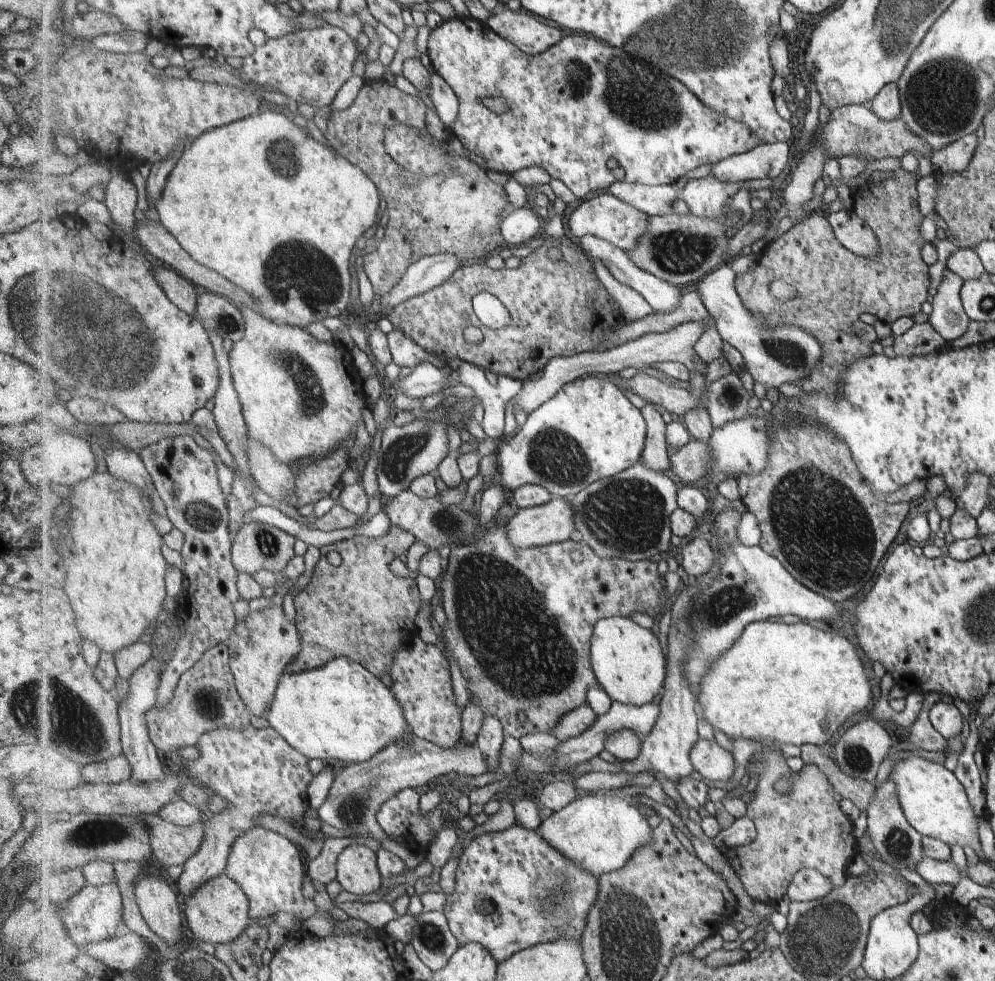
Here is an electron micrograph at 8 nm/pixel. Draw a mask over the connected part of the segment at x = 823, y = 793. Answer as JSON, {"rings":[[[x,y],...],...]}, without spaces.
{"rings":[[[781,751],[762,752],[753,754],[754,768],[748,772],[755,783],[756,795],[747,805],[746,816],[751,818],[758,830],[757,838],[747,846],[735,847],[725,852],[730,865],[736,870],[738,878],[745,885],[745,890],[755,902],[776,905],[791,884],[791,878],[803,869],[815,869],[832,880],[835,887],[845,886],[849,877],[849,866],[858,854],[857,840],[853,836],[852,821],[839,808],[835,800],[834,786],[828,776],[816,764],[803,764],[797,772],[787,772],[791,777],[791,788],[788,792],[777,792],[777,756],[783,756]]]}

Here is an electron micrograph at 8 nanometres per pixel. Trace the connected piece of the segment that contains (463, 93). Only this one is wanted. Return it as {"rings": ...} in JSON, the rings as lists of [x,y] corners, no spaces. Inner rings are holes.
{"rings":[[[454,16],[431,30],[427,47],[435,72],[449,83],[460,100],[459,116],[446,129],[448,146],[442,149],[431,136],[425,137],[399,124],[386,130],[385,140],[387,152],[403,168],[420,175],[450,175],[455,171],[455,158],[508,175],[538,166],[545,168],[553,179],[563,180],[579,198],[585,198],[589,192],[610,188],[620,179],[628,183],[671,185],[703,164],[718,163],[763,143],[745,123],[714,111],[680,80],[591,35],[565,36],[544,53],[530,55],[497,34],[488,22]],[[494,96],[506,100],[508,111],[496,114],[481,102]]]}

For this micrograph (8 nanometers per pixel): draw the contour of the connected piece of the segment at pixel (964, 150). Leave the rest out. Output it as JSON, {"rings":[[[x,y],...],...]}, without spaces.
{"rings":[[[969,133],[942,149],[931,152],[929,157],[933,171],[936,174],[943,174],[965,170],[970,162],[973,148],[975,148],[975,136]]]}

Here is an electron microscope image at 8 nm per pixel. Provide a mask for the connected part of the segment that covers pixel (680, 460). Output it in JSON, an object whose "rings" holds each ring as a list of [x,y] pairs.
{"rings":[[[691,439],[683,448],[671,450],[670,470],[686,484],[701,481],[710,465],[710,446],[706,442]]]}

